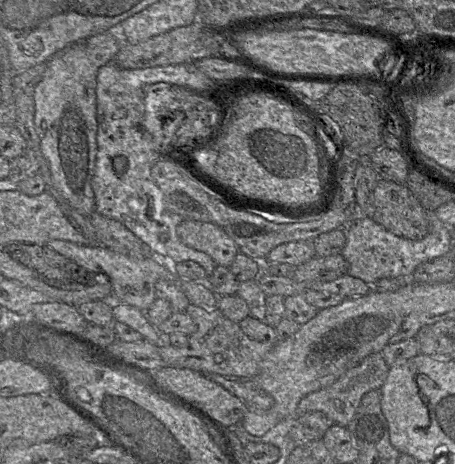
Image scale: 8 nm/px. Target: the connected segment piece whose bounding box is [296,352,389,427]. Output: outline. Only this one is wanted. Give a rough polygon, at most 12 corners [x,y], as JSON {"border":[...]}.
{"border":[[365,357],[332,385],[303,397],[296,416],[320,411],[347,427],[389,366]]}

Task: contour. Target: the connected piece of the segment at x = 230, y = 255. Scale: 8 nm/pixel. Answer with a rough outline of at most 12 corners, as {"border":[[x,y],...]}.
{"border":[[183,220],[184,244],[230,267],[235,241],[214,223]]}

